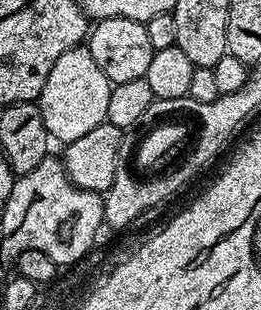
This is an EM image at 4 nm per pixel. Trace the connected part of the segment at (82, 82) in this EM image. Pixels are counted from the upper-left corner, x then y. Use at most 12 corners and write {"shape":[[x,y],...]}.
{"shape":[[79,44],[39,98],[54,142],[106,124],[113,85]]}

